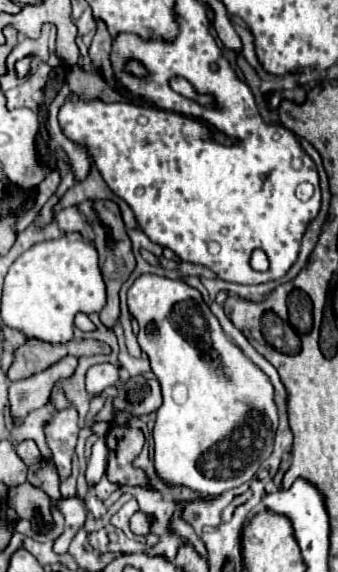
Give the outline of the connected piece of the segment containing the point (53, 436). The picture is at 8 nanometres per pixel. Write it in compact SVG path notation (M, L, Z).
M64 408L58 410L56 416L44 424L44 434L46 434L46 444L50 448L50 462L56 466L56 472L60 476L60 482L64 482L70 472L70 460L76 448L76 438L78 438L78 412L74 408Z

